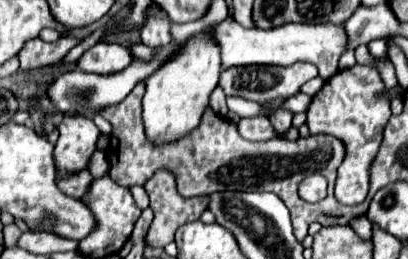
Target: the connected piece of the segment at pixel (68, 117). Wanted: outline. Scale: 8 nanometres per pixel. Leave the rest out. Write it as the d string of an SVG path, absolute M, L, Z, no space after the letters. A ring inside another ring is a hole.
M65 114L59 122L59 140L55 144L55 166L59 172L77 172L87 168L89 156L97 148L99 128L81 114Z

